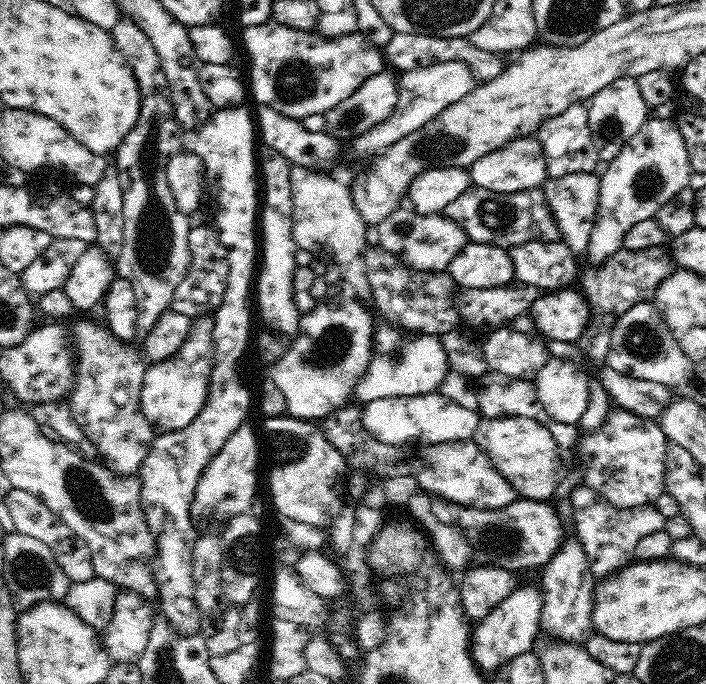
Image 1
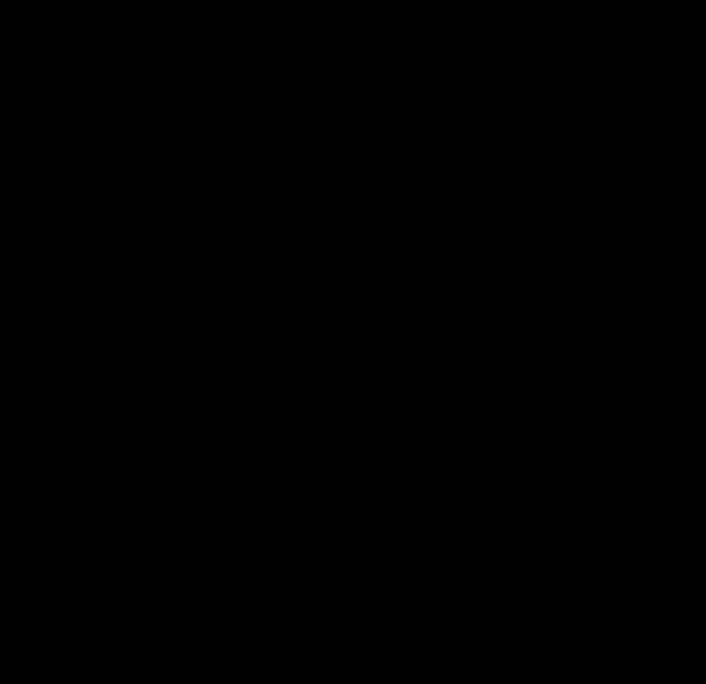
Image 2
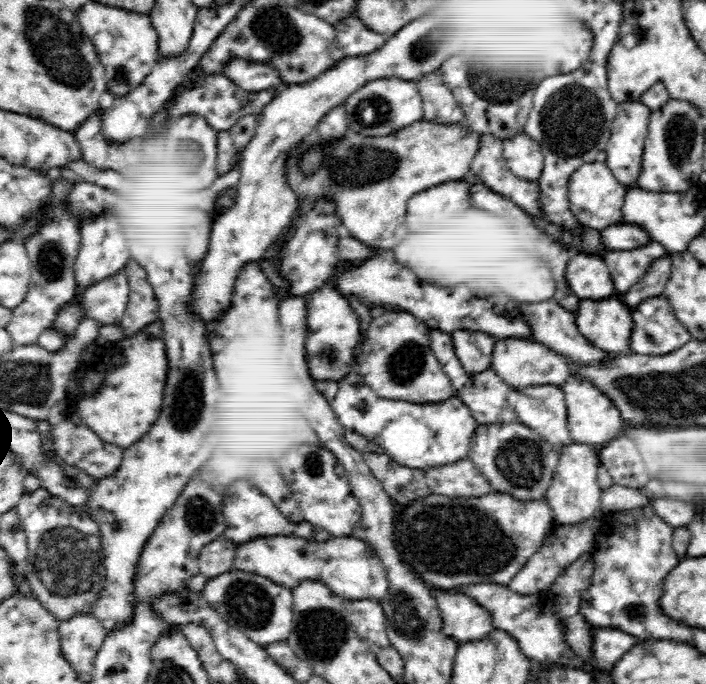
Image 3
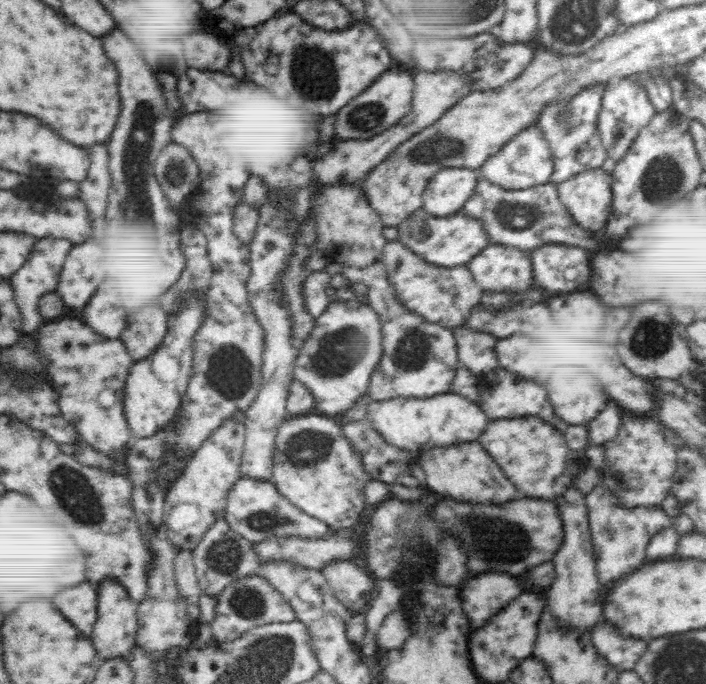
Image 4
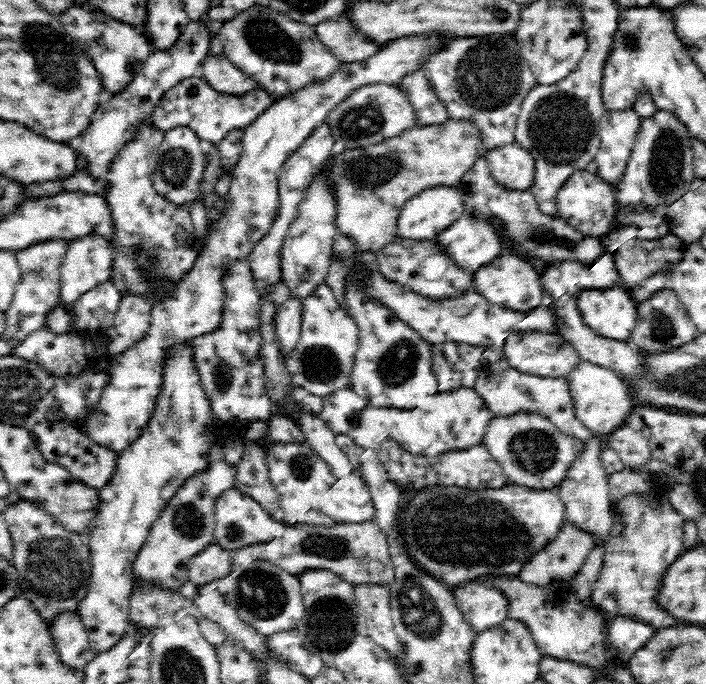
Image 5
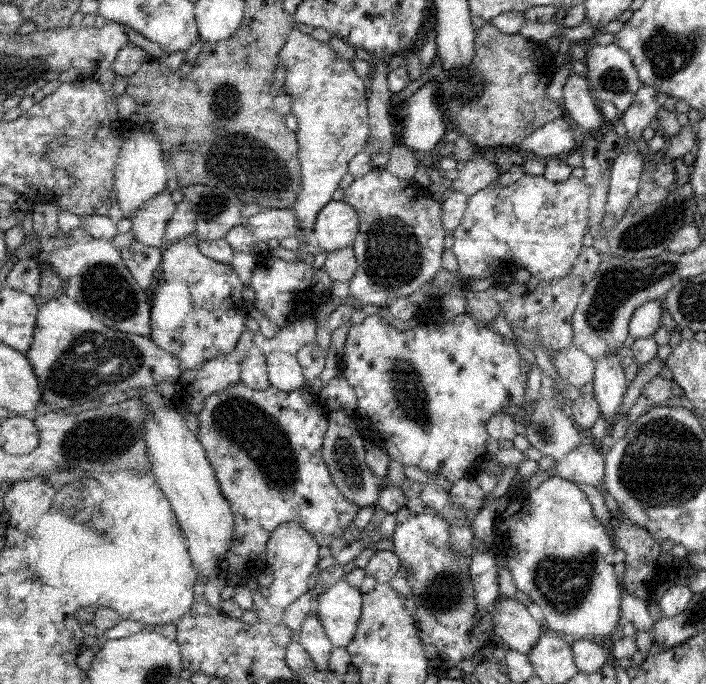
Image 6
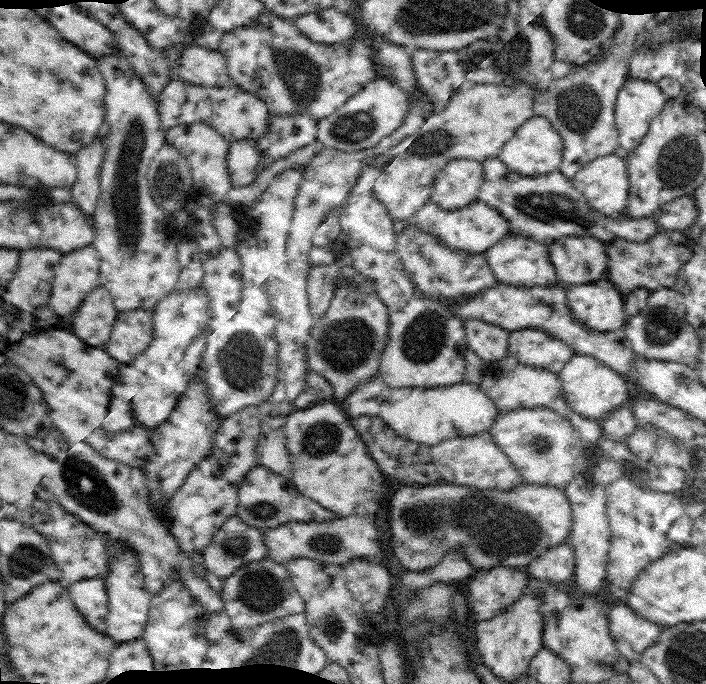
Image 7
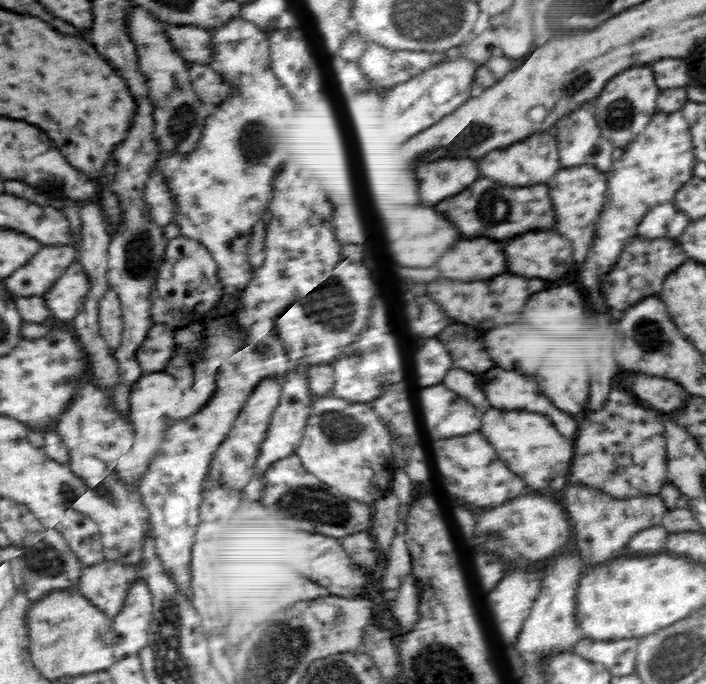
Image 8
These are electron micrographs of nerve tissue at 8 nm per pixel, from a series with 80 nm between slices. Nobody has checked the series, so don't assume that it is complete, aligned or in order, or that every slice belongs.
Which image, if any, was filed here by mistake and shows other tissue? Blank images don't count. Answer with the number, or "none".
6

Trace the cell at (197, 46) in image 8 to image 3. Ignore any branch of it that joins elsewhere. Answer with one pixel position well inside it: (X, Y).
(253, 77)

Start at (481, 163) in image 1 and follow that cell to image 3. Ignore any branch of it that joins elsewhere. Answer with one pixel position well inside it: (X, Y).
(525, 158)

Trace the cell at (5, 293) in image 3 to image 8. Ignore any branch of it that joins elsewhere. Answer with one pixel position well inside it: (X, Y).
(4, 251)

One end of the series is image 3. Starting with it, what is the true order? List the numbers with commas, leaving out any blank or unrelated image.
3, 5, 7, 4, 1, 8

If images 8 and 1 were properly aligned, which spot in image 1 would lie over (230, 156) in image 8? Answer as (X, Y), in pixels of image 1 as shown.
(239, 150)

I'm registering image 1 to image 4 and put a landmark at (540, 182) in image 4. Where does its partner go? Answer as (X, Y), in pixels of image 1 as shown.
(530, 183)

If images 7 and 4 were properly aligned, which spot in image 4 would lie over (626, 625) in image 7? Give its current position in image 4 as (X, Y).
(614, 636)

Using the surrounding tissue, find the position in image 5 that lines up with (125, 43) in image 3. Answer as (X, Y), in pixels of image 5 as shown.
(114, 51)

